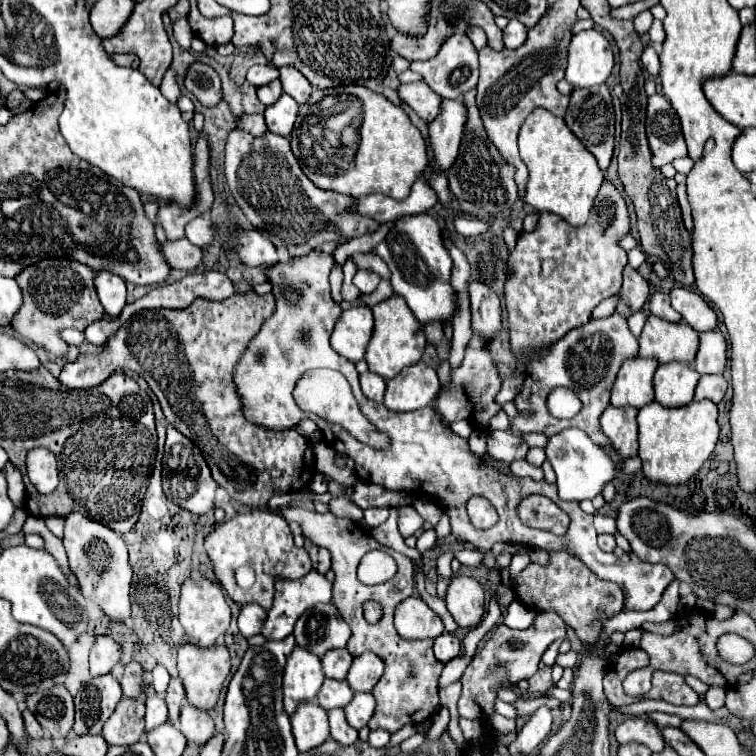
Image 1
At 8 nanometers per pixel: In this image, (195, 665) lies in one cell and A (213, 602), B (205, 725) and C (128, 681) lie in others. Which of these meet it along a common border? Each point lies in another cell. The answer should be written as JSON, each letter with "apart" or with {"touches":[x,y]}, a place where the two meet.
{"A":{"touches":[200,646]},"B":{"touches":[196,706]},"C":"apart"}

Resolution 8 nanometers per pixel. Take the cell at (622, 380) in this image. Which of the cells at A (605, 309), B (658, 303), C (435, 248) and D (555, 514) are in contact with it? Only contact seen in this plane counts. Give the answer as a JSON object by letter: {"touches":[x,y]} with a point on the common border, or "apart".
{"A":"apart","B":"apart","C":"apart","D":"apart"}

